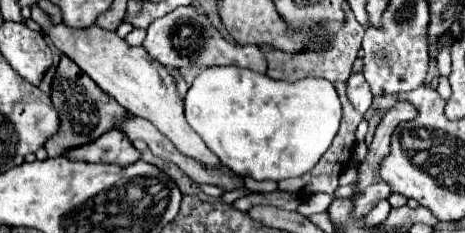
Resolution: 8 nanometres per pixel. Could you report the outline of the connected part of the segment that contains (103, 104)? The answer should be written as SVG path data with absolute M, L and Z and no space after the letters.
M66 55L60 59L58 69L56 69L56 77L52 83L52 101L54 101L54 107L58 109L62 125L60 125L58 133L54 137L50 137L50 141L46 141L48 157L58 157L78 145L88 145L88 143L96 141L102 133L106 133L114 127L114 117L122 117L122 113L124 113L124 109L114 99L110 99L108 93L104 93Z

